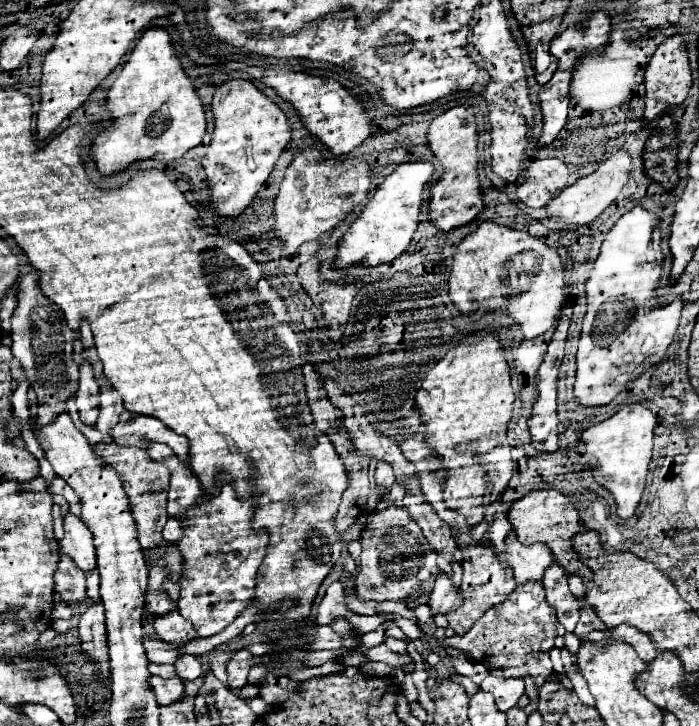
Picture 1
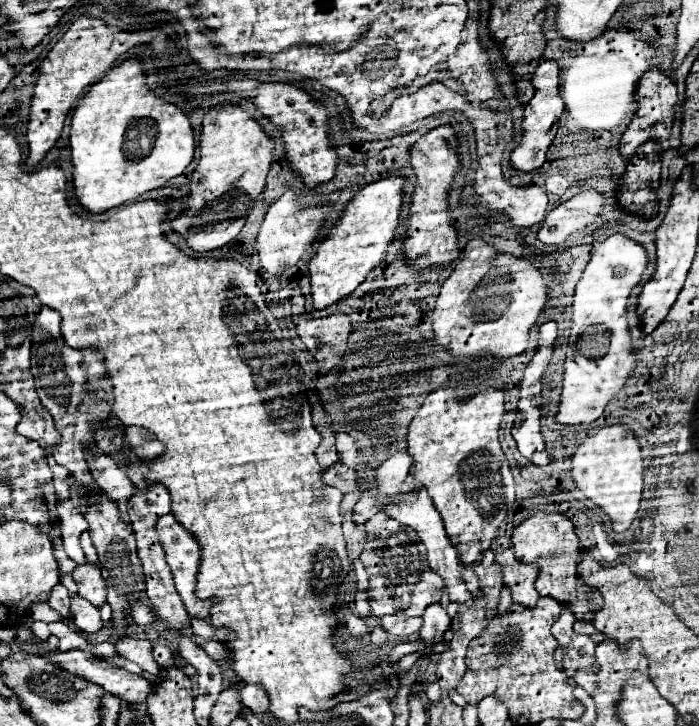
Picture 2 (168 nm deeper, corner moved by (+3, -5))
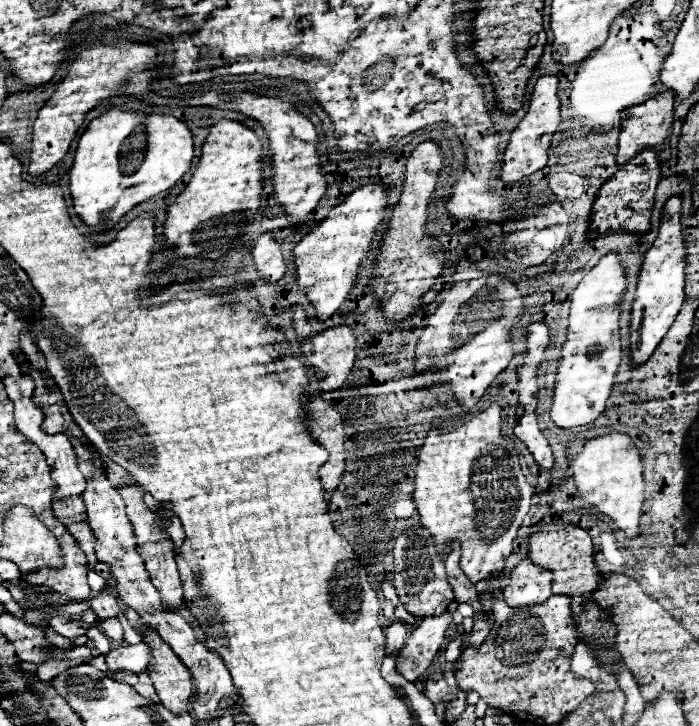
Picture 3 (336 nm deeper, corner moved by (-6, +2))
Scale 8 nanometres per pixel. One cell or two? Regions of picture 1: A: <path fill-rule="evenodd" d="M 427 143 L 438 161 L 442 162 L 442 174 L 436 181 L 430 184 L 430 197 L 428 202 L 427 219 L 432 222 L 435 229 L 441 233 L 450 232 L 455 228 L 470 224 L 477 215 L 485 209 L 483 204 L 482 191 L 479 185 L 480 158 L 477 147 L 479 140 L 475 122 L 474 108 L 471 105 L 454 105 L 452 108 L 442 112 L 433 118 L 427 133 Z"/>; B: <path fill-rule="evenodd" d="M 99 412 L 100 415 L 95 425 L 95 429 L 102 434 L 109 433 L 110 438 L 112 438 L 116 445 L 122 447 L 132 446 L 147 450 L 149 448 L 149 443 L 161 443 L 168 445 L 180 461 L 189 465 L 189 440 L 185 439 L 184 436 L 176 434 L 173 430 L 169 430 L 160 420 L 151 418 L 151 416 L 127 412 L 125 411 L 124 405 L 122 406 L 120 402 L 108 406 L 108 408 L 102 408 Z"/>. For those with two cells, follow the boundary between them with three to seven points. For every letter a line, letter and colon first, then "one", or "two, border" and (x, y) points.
A: one
B: two, border (124, 410), (119, 415), (117, 422), (109, 430), (109, 433)

